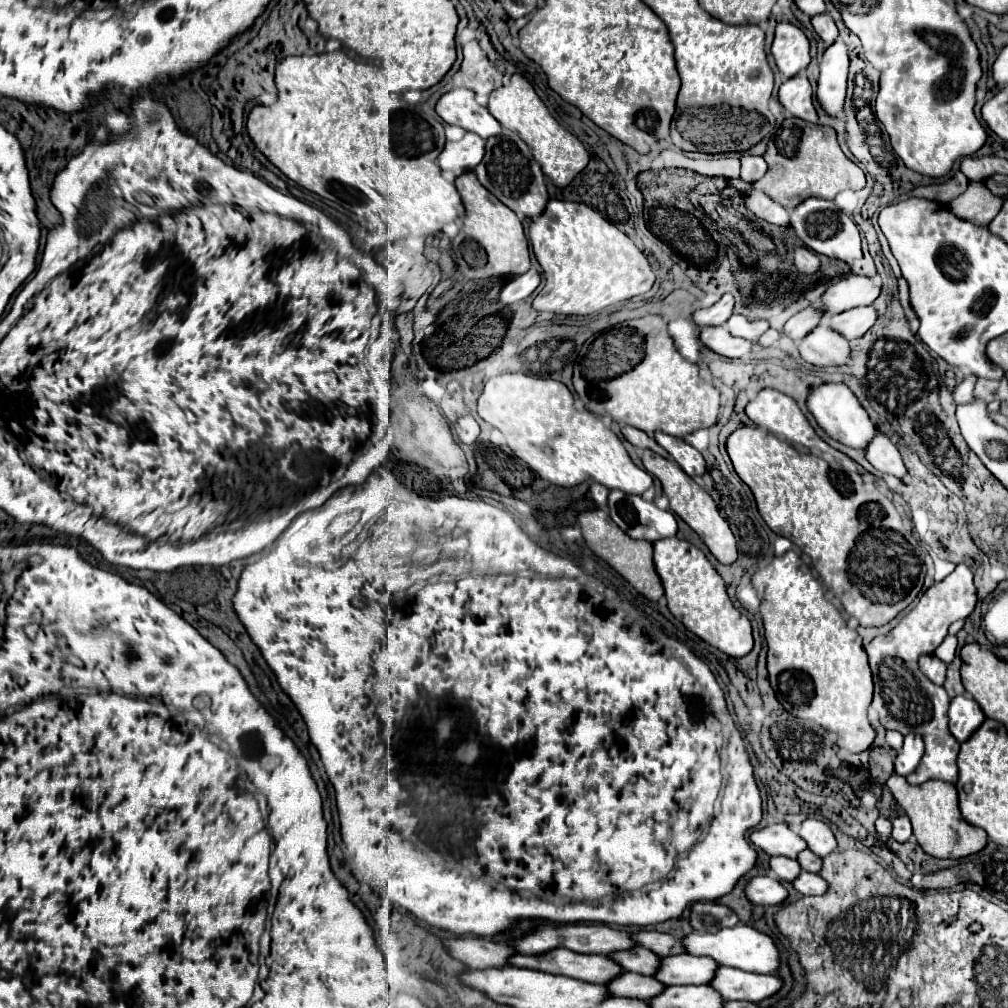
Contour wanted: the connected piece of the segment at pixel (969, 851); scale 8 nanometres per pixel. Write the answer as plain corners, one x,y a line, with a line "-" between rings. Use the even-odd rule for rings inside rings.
890,775
886,781
890,793
894,795
896,803
906,811
914,837
918,845
932,857
938,859
962,859
982,851
988,843
988,837
982,829
968,825
958,809
958,791
952,783
946,781
928,781
922,785
910,785
900,775

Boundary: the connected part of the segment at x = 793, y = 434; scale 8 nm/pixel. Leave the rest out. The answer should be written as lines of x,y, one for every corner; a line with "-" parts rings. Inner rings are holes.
762,389
758,397
746,405
746,415
758,427
764,427
774,435
782,435
790,443
802,443
808,449
818,447
820,451
840,457
836,449
816,435
796,401
776,389

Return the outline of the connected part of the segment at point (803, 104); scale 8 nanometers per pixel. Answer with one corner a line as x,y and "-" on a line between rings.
798,73
780,85
778,101
794,117
806,119
810,123
818,121
818,115
816,115
816,109
812,103
812,87
804,73

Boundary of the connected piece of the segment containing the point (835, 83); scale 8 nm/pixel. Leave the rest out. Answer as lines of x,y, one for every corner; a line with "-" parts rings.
838,39
824,51
824,61
820,65
820,79
816,89
816,99
830,117
838,117
844,109
846,77
848,77
848,47

